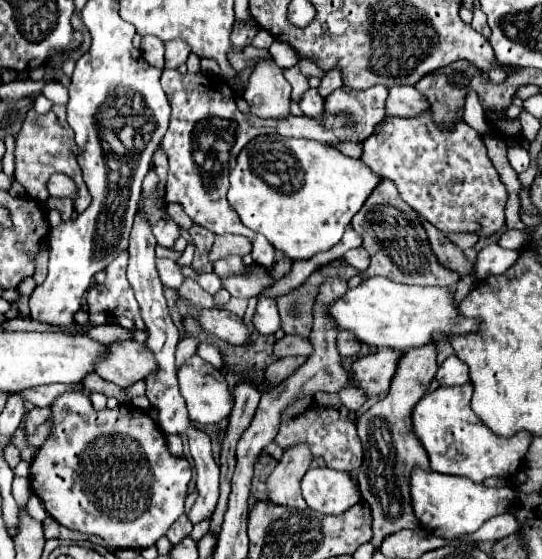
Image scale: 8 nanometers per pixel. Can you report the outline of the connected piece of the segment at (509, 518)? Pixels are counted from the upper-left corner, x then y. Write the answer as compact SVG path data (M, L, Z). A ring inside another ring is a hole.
M501 514L495 516L491 520L487 520L475 534L471 536L461 536L459 540L473 540L473 542L485 542L485 540L501 540L513 532L517 532L521 528L521 524L517 522L517 518L513 514Z

